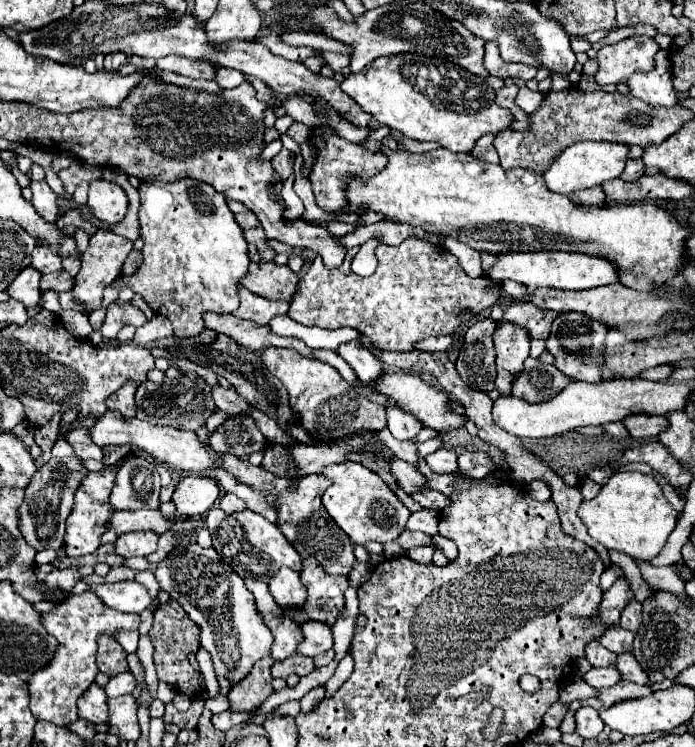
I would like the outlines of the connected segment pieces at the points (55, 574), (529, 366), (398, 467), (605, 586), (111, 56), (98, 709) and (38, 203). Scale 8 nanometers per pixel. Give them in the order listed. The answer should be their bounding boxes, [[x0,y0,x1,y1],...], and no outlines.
[[46,567,82,593],[512,357,572,403],[392,459,428,495],[600,567,622,591],[104,53,126,71],[78,683,108,723],[30,181,58,223]]

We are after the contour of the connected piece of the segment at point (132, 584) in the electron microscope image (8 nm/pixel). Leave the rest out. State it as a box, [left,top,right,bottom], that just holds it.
[88,581,152,613]

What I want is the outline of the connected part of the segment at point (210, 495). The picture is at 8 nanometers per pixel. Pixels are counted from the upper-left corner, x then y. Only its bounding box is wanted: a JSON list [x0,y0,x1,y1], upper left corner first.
[172,475,218,515]

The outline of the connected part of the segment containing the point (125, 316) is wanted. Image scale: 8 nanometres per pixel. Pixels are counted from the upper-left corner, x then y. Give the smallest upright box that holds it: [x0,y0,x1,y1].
[100,301,146,339]

